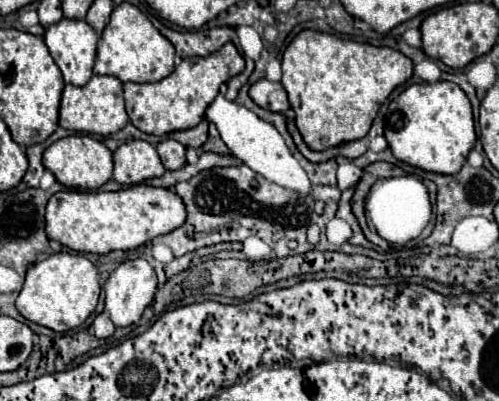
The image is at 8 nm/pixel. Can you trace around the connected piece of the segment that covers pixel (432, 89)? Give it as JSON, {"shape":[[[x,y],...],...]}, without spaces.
{"shape":[[[445,80],[411,84],[389,104],[385,138],[397,160],[427,172],[457,174],[477,140],[469,98],[457,84]]]}

